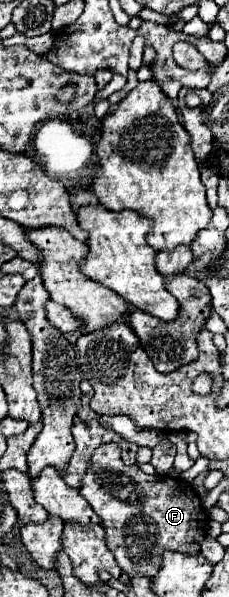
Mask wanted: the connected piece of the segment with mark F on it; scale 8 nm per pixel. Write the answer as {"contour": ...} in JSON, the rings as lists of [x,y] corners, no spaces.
{"contour":[[[105,444],[99,446],[99,450],[93,454],[87,474],[81,482],[81,494],[83,498],[91,504],[91,508],[95,510],[95,514],[101,518],[103,528],[107,532],[107,548],[113,552],[119,568],[127,574],[127,576],[147,576],[147,578],[155,578],[155,574],[161,570],[161,562],[163,562],[163,552],[167,550],[175,550],[187,556],[195,556],[201,550],[201,542],[207,536],[207,514],[201,506],[201,500],[197,498],[195,488],[181,480],[181,478],[173,478],[173,476],[149,476],[145,472],[139,470],[139,466],[125,466],[121,462],[121,450],[117,444]]]}

